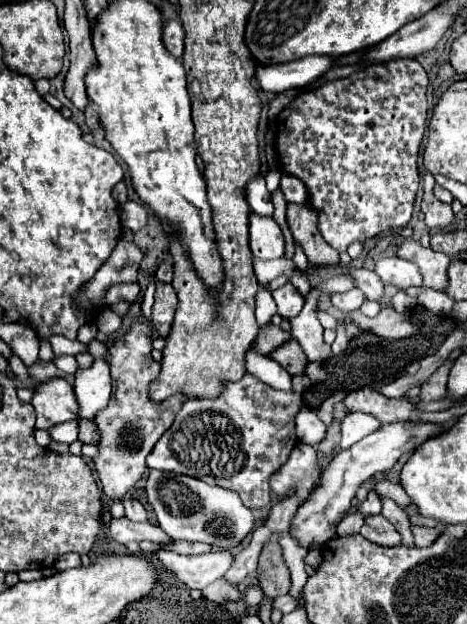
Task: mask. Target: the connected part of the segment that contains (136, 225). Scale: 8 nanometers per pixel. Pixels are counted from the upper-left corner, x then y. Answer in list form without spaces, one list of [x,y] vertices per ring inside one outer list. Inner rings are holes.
[[[127,201],[119,209],[119,217],[121,217],[123,227],[127,227],[131,231],[139,231],[147,223],[147,209],[141,203]]]

